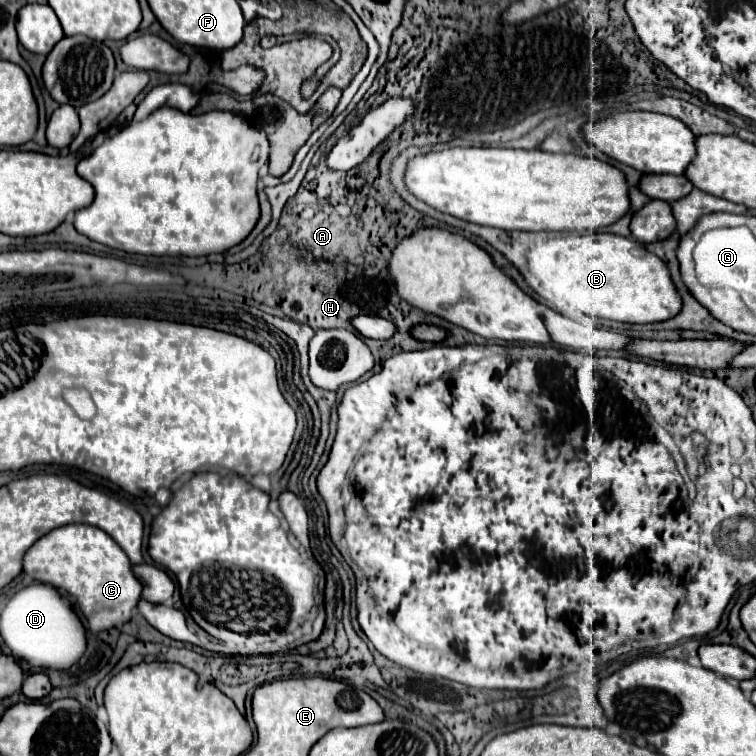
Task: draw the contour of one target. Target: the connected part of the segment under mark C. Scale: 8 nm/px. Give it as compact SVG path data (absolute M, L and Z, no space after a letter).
M68 524L48 532L24 556L24 572L34 580L62 588L70 594L88 620L92 632L118 628L132 620L132 610L142 598L142 586L132 574L124 550L100 528Z

